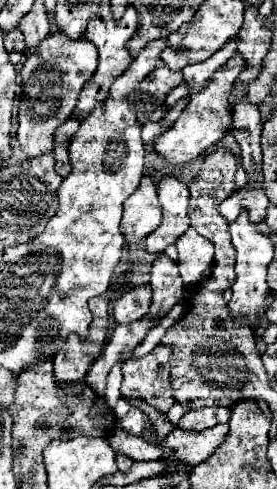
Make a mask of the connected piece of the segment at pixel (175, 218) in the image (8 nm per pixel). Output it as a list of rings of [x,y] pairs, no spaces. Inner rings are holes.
[[[166,176],[158,182],[158,200],[162,208],[162,224],[158,226],[156,232],[152,232],[146,240],[144,246],[152,254],[164,252],[170,244],[178,240],[188,228],[190,228],[190,218],[188,218],[188,186],[174,176]]]

